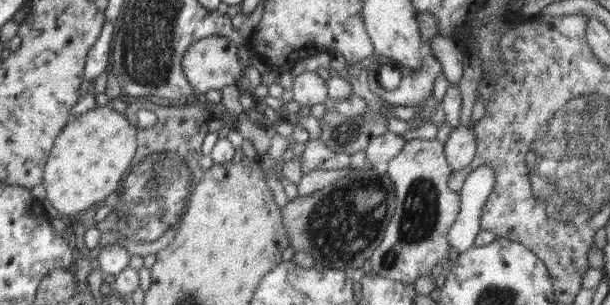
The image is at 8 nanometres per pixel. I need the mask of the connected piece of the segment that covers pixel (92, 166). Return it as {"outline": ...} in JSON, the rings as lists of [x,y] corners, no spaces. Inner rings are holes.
{"outline":[[[109,104],[97,106],[76,118],[71,117],[54,141],[53,149],[46,159],[42,184],[47,191],[47,201],[68,221],[78,217],[85,209],[95,209],[105,197],[119,188],[136,151],[136,129],[127,121],[125,115],[116,112]]]}

